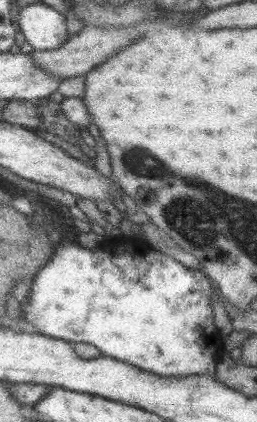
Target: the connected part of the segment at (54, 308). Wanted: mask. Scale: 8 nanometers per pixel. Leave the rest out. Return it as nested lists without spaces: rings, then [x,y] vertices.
[[[61,240],[57,254],[49,258],[45,270],[37,274],[29,302],[23,304],[27,322],[39,333],[65,342],[92,344],[107,355],[136,366],[138,369],[162,377],[207,375],[214,377],[218,358],[224,353],[226,341],[216,333],[213,314],[209,306],[212,282],[200,269],[185,268],[180,262],[151,248],[143,252],[101,252],[97,258],[95,277],[95,249],[90,250]]]

